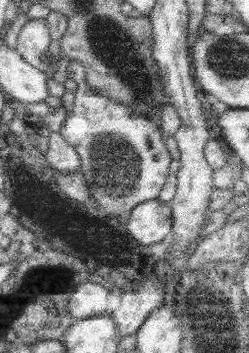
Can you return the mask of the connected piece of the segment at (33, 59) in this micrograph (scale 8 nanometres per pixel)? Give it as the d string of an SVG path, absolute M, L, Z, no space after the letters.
M47 19L32 20L25 24L18 38L17 49L28 63L49 73L52 65L44 63L44 55L52 45L52 30Z

